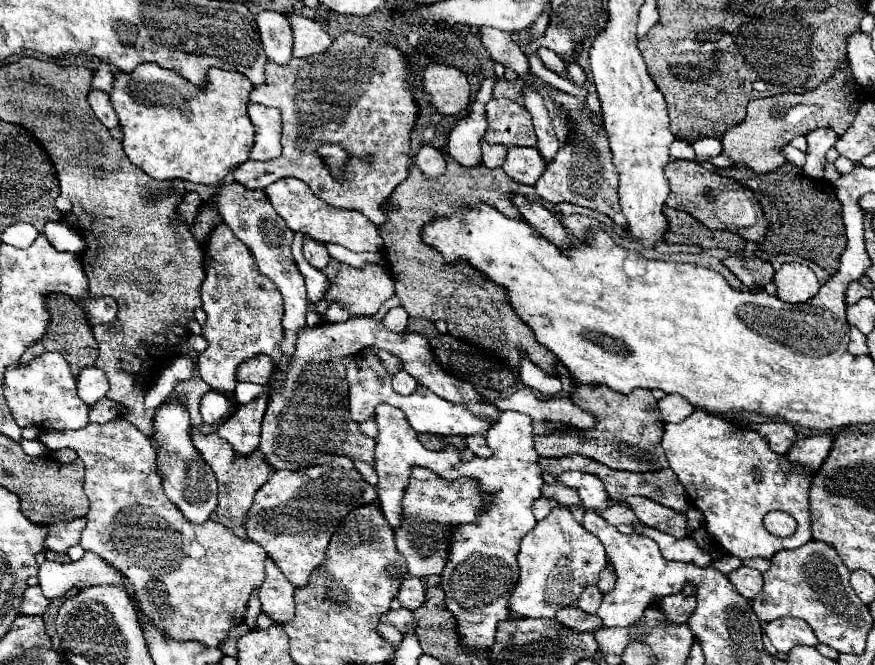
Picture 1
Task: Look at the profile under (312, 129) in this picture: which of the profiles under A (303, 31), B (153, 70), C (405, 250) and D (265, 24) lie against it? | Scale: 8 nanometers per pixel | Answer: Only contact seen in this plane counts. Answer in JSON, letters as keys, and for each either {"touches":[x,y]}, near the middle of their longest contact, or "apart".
{"A":{"touches":[316,53]},"B":{"touches":[249,94]},"C":{"touches":[399,182]},"D":{"touches":[279,64]}}

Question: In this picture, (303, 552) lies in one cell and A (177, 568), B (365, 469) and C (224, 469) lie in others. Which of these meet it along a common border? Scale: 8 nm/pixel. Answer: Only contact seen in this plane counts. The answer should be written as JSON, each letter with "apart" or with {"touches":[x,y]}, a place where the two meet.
{"A":{"touches":[259,545]},"B":{"touches":[361,476]},"C":{"touches":[251,505]}}

